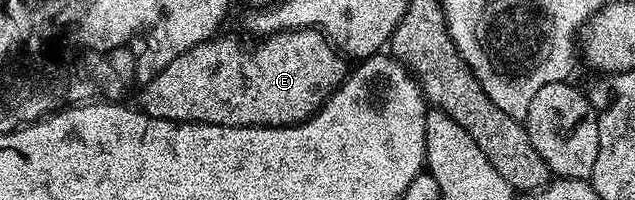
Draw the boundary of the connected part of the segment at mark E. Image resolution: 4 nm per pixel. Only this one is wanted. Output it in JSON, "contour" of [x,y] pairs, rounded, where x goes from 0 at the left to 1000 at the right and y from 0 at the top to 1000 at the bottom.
{"contour":[[[490,135],[433,155],[406,190],[411,195],[406,215],[348,190],[337,185],[326,215],[294,245],[294,265],[276,285],[276,305],[238,385],[238,405],[220,420],[220,555],[277,615],[331,615],[353,635],[460,635],[499,570],[499,550],[546,390],[545,280],[520,215],[510,155]]]}

